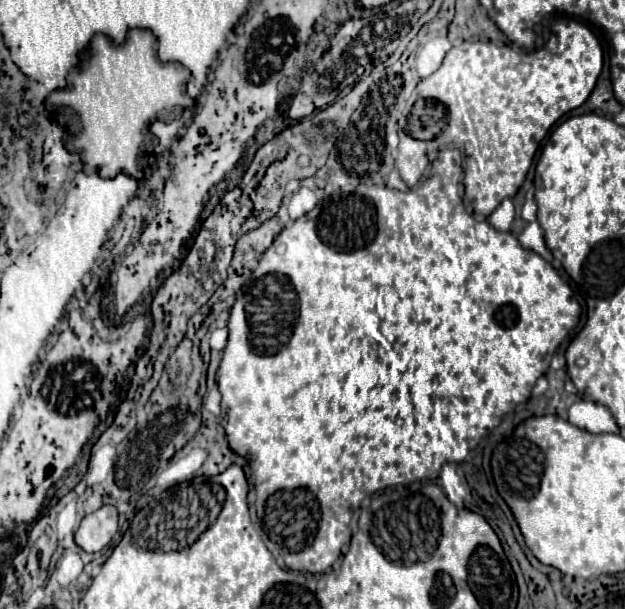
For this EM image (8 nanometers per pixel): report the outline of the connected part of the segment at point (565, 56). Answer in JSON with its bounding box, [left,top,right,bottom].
[417,16,603,216]

